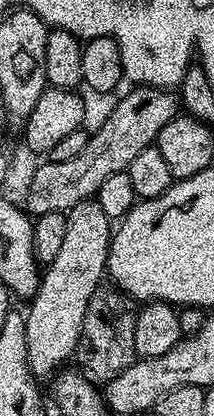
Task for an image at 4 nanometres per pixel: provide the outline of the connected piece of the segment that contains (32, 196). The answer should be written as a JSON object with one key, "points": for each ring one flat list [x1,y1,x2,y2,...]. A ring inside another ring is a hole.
{"points":[[144,84,133,88,126,98,118,100,117,107,106,116,105,123,97,131,92,131,88,144,83,152,79,152,79,156,71,160,45,160,40,163,27,189,24,209,33,216,49,210,67,212,75,204,92,199,107,176,128,171,131,160,135,160,143,148,154,145,159,132,178,114,179,98,176,93]]}

